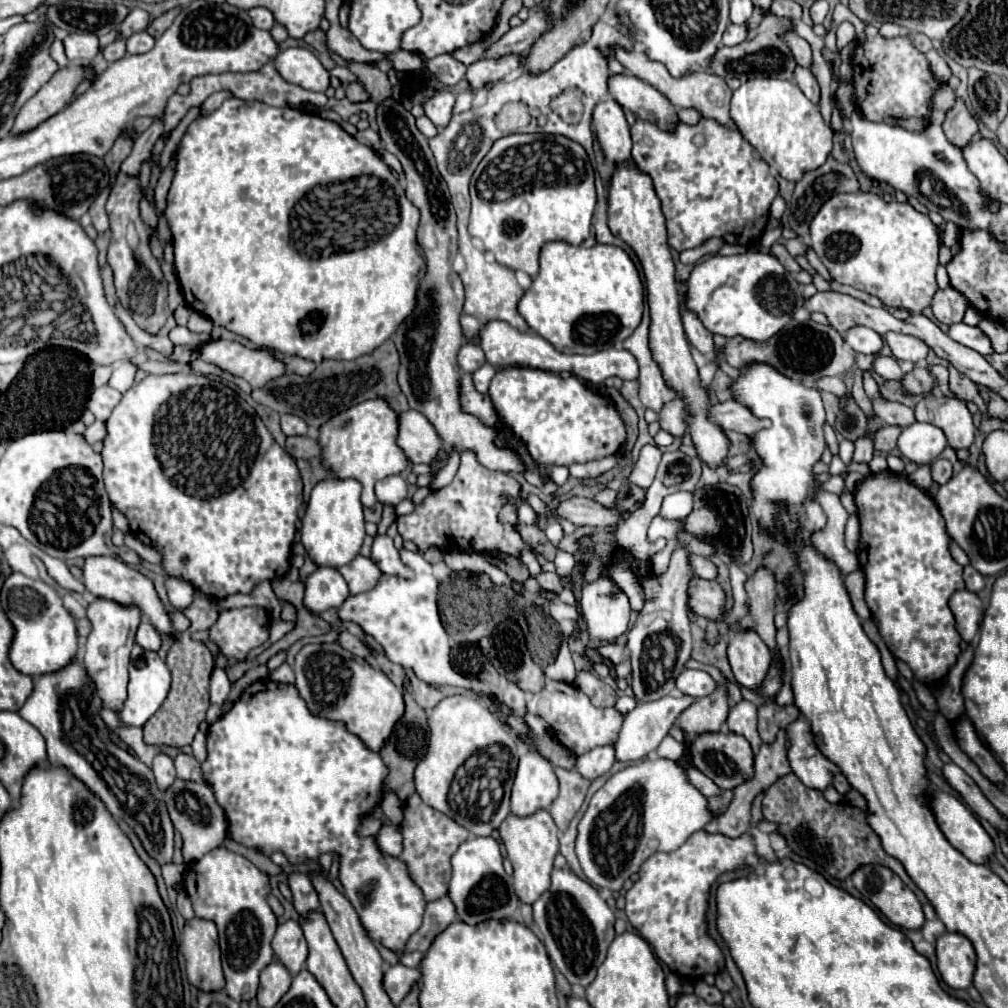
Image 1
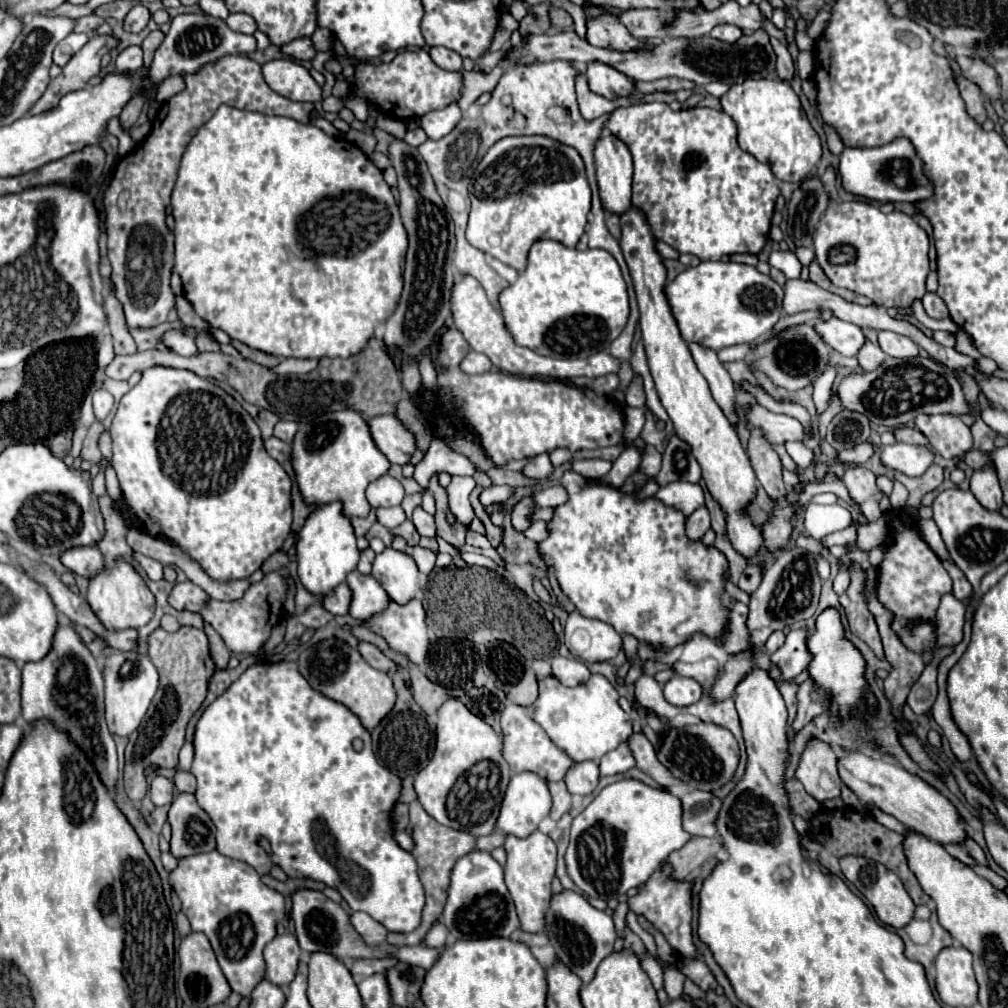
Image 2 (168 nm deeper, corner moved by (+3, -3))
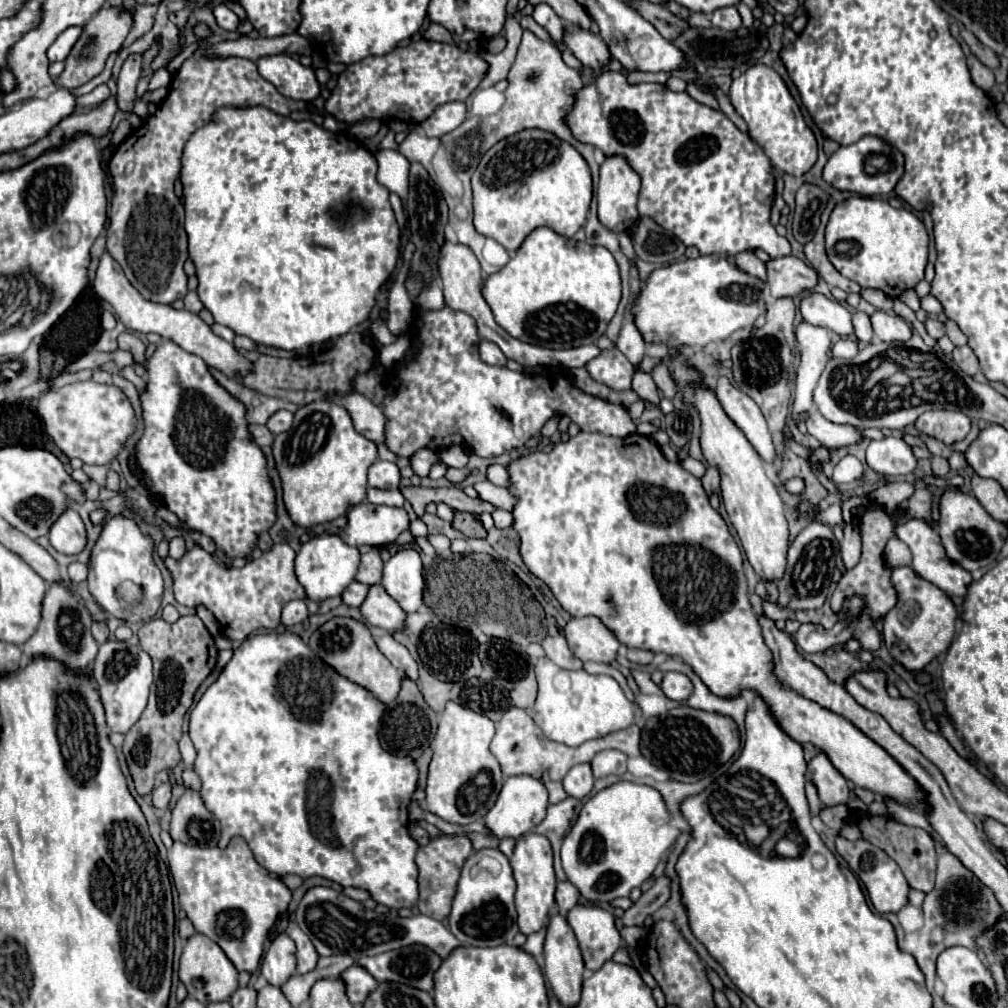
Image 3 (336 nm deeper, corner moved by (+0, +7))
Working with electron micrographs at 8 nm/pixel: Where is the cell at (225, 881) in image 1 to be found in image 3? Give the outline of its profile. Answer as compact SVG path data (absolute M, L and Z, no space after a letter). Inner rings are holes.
M243 837L231 839L227 849L173 843L169 871L179 893L179 907L187 913L195 931L213 939L237 971L253 973L259 967L263 943L269 939L275 919L287 911L291 901L287 885L259 867Z

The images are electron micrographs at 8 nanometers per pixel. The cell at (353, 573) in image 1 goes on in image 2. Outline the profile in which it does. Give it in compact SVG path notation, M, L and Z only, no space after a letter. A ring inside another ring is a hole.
M352 571L352 573L348 573L346 583L352 589L350 615L356 621L366 621L374 613L380 613L386 609L388 593L382 589L382 585L372 575Z

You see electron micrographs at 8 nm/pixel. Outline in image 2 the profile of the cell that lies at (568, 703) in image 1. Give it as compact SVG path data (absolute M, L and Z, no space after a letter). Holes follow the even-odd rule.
M592 675L588 683L564 687L556 677L540 681L540 697L528 707L528 715L546 731L554 745L572 761L600 761L600 757L626 741L632 731L632 719L618 705L618 693L602 675Z

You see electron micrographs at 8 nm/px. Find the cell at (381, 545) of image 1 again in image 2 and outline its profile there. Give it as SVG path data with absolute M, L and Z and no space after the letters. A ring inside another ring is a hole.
M392 547L376 555L372 563L374 579L396 603L408 603L418 593L418 567L416 563Z

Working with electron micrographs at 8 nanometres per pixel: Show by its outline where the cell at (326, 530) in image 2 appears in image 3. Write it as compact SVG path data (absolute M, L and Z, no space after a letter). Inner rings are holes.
M323 535L307 541L295 557L295 575L305 589L307 599L319 603L329 597L339 597L355 579L359 567L359 549L349 547L339 535Z

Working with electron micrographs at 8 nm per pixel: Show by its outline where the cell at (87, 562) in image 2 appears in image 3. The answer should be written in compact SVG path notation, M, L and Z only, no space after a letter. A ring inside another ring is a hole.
M69 507L67 511L63 511L63 515L59 515L59 519L51 525L49 541L59 553L65 555L75 555L83 551L87 535L85 535L85 525L75 509Z

